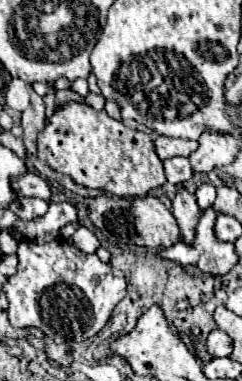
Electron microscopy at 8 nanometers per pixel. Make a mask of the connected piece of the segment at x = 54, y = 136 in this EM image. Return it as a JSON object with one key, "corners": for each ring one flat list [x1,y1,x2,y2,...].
{"corners":[[68,102,46,118,36,146,38,158,46,166,86,188,100,188,116,196,144,196,166,184,152,136,144,130,126,128,124,122,110,118,104,110,94,110,86,102]]}

